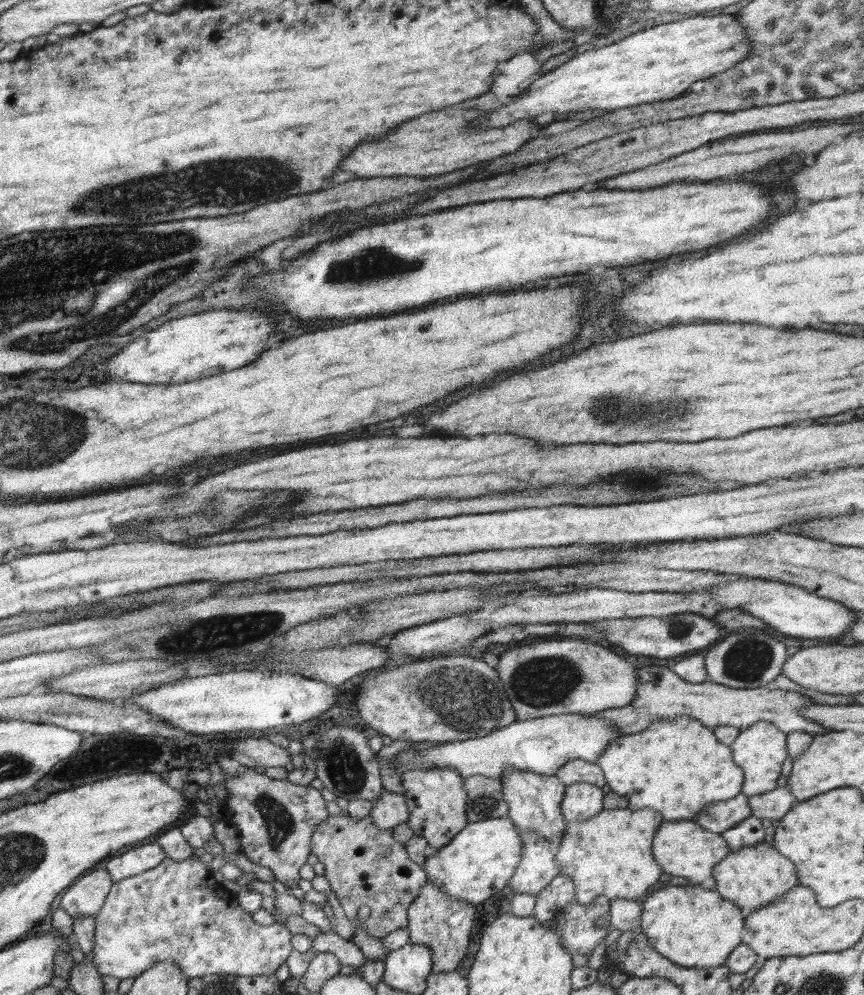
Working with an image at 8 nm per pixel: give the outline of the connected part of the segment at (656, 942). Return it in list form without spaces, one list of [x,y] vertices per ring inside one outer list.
[[[667,883],[657,886],[643,902],[641,909],[641,932],[647,936],[648,942],[664,958],[683,967],[712,968],[725,964],[731,950],[741,943],[741,932],[744,930],[744,912],[733,902],[722,898],[722,895],[704,890],[700,886],[670,886]]]

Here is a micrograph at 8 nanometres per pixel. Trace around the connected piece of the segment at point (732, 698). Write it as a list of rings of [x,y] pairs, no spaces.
[[[664,666],[638,668],[636,677],[638,677],[638,690],[629,705],[604,709],[592,714],[596,718],[609,720],[611,724],[617,726],[621,734],[636,734],[646,730],[646,727],[654,721],[679,716],[692,717],[710,728],[714,728],[716,725],[726,725],[736,727],[740,731],[758,721],[771,722],[786,734],[802,731],[815,737],[834,731],[801,715],[799,710],[802,707],[820,704],[812,702],[798,692],[780,690],[774,686],[736,689],[715,684],[709,680],[694,684],[682,680],[680,676],[672,672],[670,667],[664,668]]]

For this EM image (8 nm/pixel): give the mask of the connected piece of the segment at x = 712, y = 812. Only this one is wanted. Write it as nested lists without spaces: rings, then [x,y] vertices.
[[[740,793],[725,801],[708,803],[694,815],[693,821],[710,832],[721,833],[750,815],[752,812],[747,796]]]

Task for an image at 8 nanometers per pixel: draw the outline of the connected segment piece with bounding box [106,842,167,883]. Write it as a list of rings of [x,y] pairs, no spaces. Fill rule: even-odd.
[[[149,843],[133,847],[130,851],[108,860],[106,870],[115,883],[123,878],[136,876],[145,873],[146,870],[153,869],[166,857],[166,853],[158,843]]]

